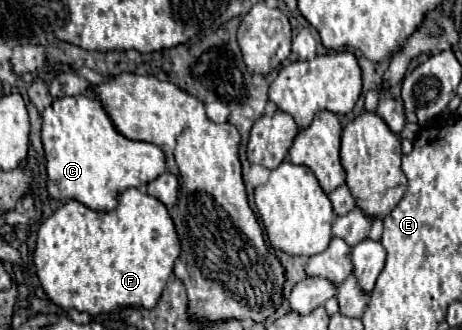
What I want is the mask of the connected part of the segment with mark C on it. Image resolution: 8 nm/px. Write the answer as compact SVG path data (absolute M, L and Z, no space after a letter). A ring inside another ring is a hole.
M76 95L56 99L47 107L42 117L42 143L48 171L48 193L54 199L68 201L76 199L94 211L110 211L118 203L118 195L122 195L130 187L142 187L154 181L158 175L166 171L166 157L160 147L154 143L132 141L126 139L112 123L104 105L96 97Z

